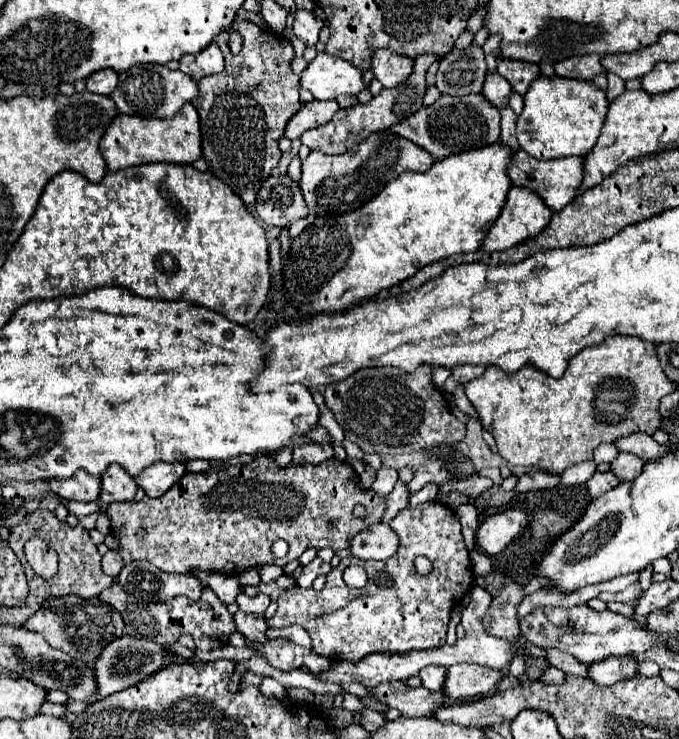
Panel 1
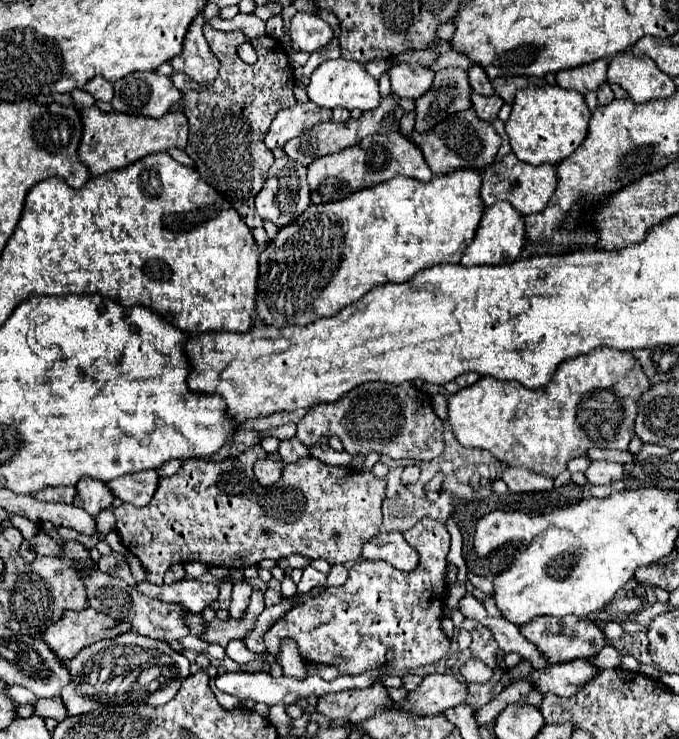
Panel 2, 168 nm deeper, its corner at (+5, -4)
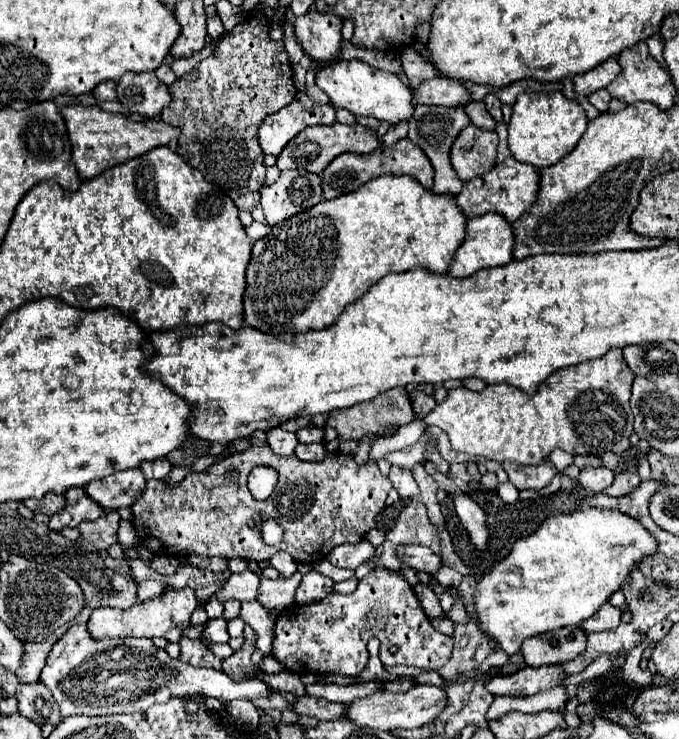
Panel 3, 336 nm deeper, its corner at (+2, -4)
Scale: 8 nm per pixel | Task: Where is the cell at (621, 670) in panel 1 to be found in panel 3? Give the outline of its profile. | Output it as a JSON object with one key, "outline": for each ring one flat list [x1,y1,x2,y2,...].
{"outline":[[523,667,513,675,497,675,485,681,485,689,491,695,511,695,511,697,527,697,535,695,543,689,551,689,561,685,565,673,559,667]]}

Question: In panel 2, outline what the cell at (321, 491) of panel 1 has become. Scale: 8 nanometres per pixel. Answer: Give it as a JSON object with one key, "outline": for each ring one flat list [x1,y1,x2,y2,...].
{"outline":[[260,445,220,463,188,459,184,461,180,473,160,479,156,495,146,507,134,507,128,503,112,507,122,545,138,557,146,571,146,581,160,585,164,573,174,563,188,561,198,561,206,567,244,569,258,565,262,559,276,561,292,553,300,553,308,559,320,557,330,565,360,559,364,541,380,531,386,479,376,479,372,473,358,473,352,467,332,467,320,459,306,457,298,463,284,465,280,481,264,487,254,475,254,463,260,459,280,461,278,455,266,453]]}

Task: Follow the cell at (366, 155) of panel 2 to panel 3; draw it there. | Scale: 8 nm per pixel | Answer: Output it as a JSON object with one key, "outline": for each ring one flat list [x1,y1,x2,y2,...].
{"outline":[[401,139,393,147,379,147,369,155,359,153,343,153,331,161,331,165,323,171,323,193,327,199,335,199,339,195,351,193,365,185,371,179,377,179,381,175,411,175,415,181,419,181,425,189,433,187,433,167,427,159,427,155,411,143,411,139]]}

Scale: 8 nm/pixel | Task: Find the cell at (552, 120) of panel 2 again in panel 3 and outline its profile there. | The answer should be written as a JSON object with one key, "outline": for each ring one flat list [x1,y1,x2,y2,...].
{"outline":[[523,93,515,101,515,111,509,121,509,151,521,163,529,163,535,169,543,169,561,161,573,151,577,141,587,129,585,111,577,101,569,101,561,93]]}

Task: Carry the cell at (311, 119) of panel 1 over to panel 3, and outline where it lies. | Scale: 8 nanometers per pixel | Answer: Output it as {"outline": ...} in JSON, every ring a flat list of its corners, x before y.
{"outline":[[297,95,291,105,263,119,263,125,259,125,259,147,263,149,265,155,277,157,281,149,305,127,333,123,335,107,331,103,317,105,307,95]]}

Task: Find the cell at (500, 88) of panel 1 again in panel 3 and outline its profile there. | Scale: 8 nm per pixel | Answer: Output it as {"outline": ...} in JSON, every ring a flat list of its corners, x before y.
{"outline":[[471,101,465,107,465,113,467,113,467,117,471,119,471,123,475,127,481,127,481,129,487,129,487,131,493,131,495,129,495,119,485,111,483,101]]}

